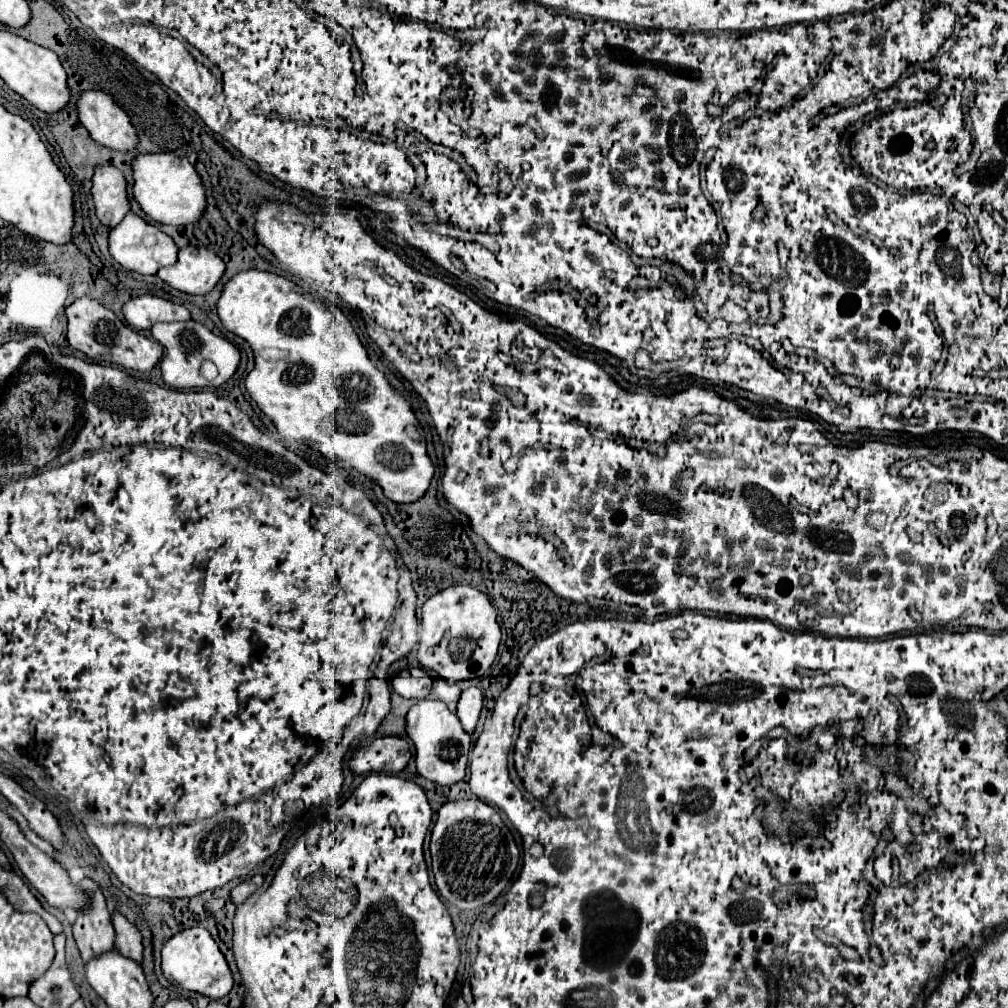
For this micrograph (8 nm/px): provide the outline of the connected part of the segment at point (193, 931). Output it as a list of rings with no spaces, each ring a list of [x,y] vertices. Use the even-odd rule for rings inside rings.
[[[202,926],[184,928],[168,938],[162,946],[162,974],[170,984],[178,984],[184,990],[204,994],[212,1000],[226,996],[232,990],[232,972],[224,960],[224,954],[218,950],[218,944],[210,932]]]

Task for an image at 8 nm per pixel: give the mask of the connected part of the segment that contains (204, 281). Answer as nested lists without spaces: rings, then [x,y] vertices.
[[[186,246],[178,250],[176,264],[160,268],[158,276],[186,294],[210,292],[224,274],[224,262],[208,248]]]

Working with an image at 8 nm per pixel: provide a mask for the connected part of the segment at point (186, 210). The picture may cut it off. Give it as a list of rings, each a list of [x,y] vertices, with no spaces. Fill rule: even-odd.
[[[170,152],[138,154],[132,158],[130,164],[134,176],[134,188],[132,188],[134,198],[150,218],[154,218],[160,224],[172,224],[172,226],[200,220],[206,208],[204,188],[200,176],[186,158],[178,158]]]

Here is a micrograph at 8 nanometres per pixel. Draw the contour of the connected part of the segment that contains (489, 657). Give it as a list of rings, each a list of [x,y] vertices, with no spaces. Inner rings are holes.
[[[468,585],[450,586],[436,592],[422,604],[422,632],[418,660],[448,682],[480,678],[496,660],[500,644],[500,626],[486,594]]]

